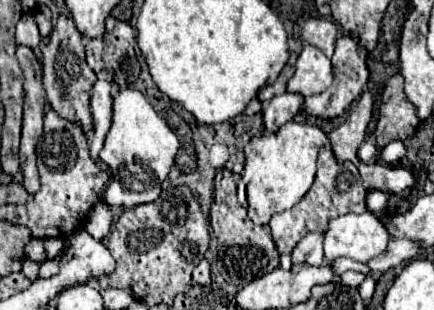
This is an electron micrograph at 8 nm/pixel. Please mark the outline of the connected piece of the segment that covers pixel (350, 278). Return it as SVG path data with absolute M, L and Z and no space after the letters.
M349 270L343 273L340 278L342 284L345 284L349 287L358 287L362 281L364 281L366 275L357 271Z

